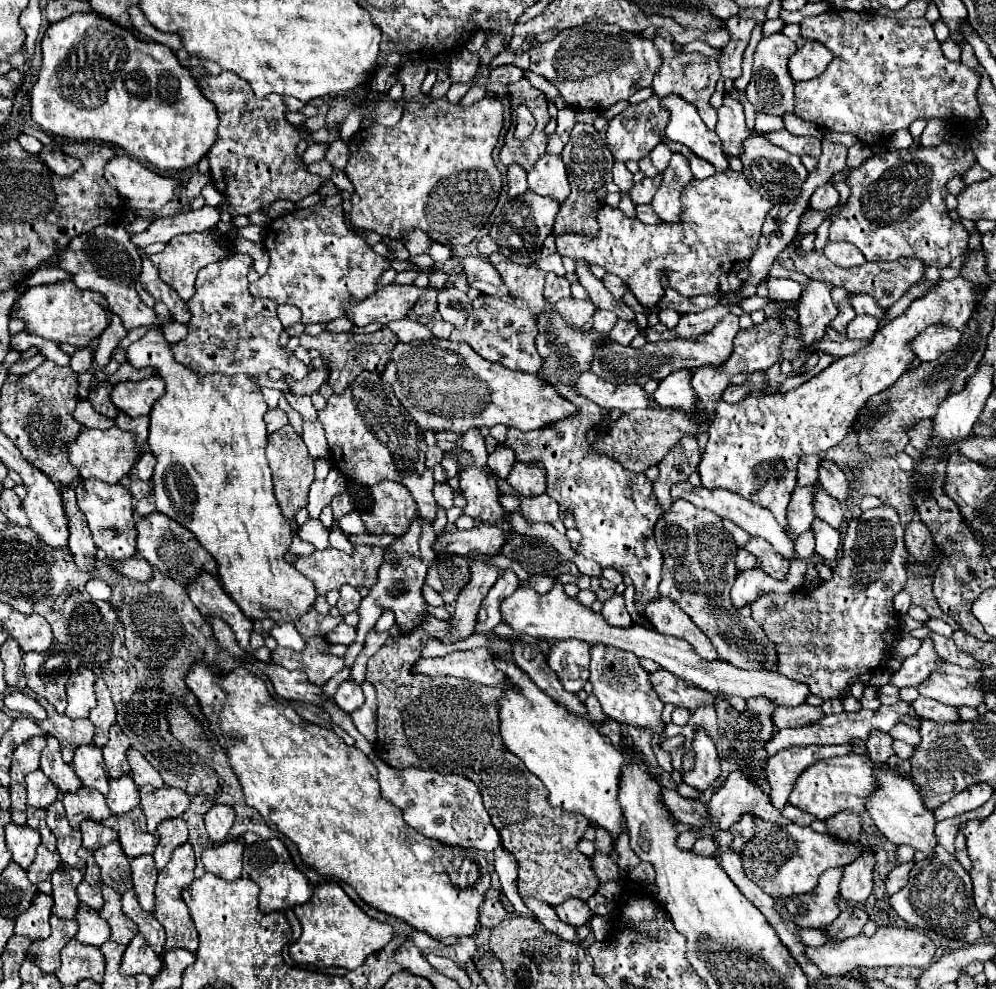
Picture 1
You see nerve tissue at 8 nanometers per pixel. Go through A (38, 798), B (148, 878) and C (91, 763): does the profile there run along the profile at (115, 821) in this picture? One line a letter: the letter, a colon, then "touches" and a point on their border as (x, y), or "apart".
A: apart
B: touches (140, 854)
C: apart

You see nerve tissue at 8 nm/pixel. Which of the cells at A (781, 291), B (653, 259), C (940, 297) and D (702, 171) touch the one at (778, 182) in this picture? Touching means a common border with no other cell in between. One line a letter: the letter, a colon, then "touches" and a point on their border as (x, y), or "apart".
A: apart
B: touches (756, 190)
C: apart
D: apart

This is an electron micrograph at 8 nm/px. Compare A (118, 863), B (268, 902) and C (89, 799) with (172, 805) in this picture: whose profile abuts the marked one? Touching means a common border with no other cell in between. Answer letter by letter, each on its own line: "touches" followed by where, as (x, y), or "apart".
A: apart
B: apart
C: apart

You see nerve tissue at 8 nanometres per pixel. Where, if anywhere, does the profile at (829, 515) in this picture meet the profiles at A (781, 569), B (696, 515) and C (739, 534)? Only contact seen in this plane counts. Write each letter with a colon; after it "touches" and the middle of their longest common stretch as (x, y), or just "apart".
A: apart
B: apart
C: apart

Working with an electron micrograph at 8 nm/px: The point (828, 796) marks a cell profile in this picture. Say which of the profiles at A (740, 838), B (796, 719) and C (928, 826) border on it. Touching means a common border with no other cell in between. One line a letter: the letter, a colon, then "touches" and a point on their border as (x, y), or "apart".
A: apart
B: apart
C: touches (896, 776)

